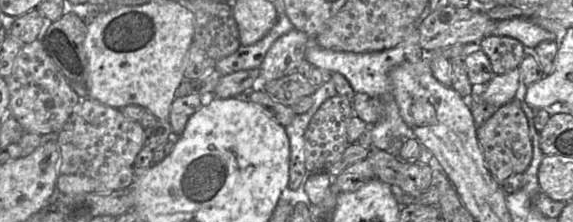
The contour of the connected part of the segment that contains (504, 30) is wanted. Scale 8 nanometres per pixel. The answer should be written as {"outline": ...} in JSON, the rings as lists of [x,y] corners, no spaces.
{"outline":[[[523,18],[496,21],[494,35],[517,39],[530,52],[533,52],[534,48],[542,41],[557,40],[557,36],[552,32]]]}

